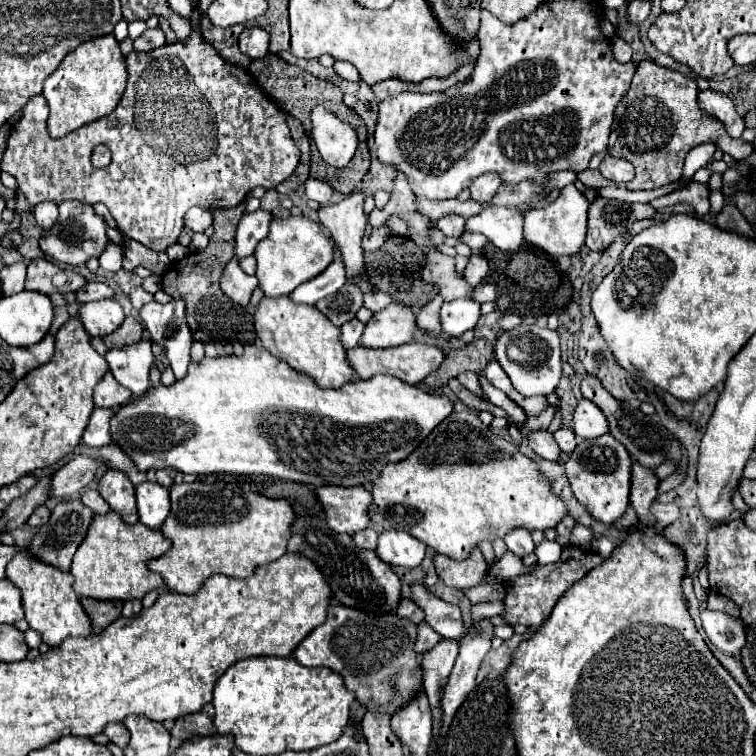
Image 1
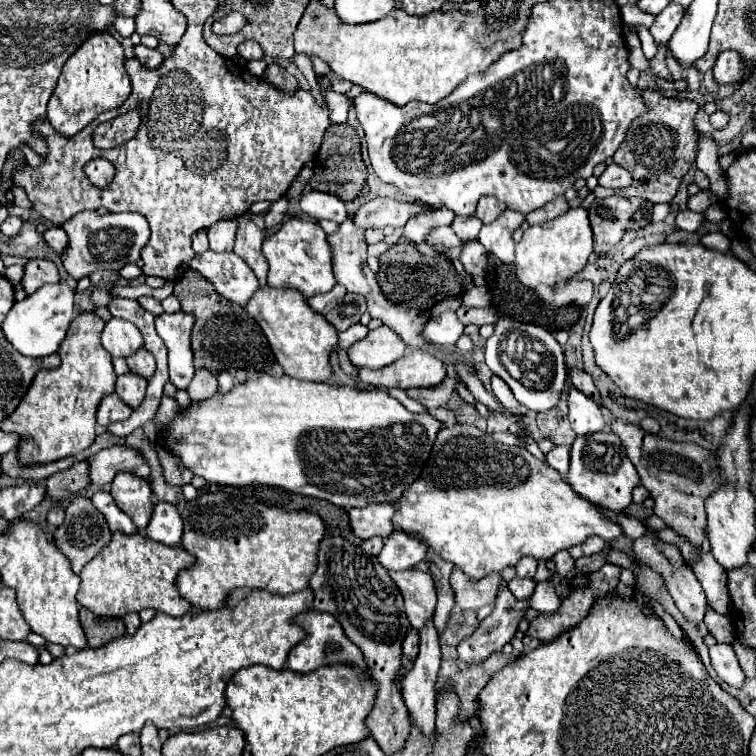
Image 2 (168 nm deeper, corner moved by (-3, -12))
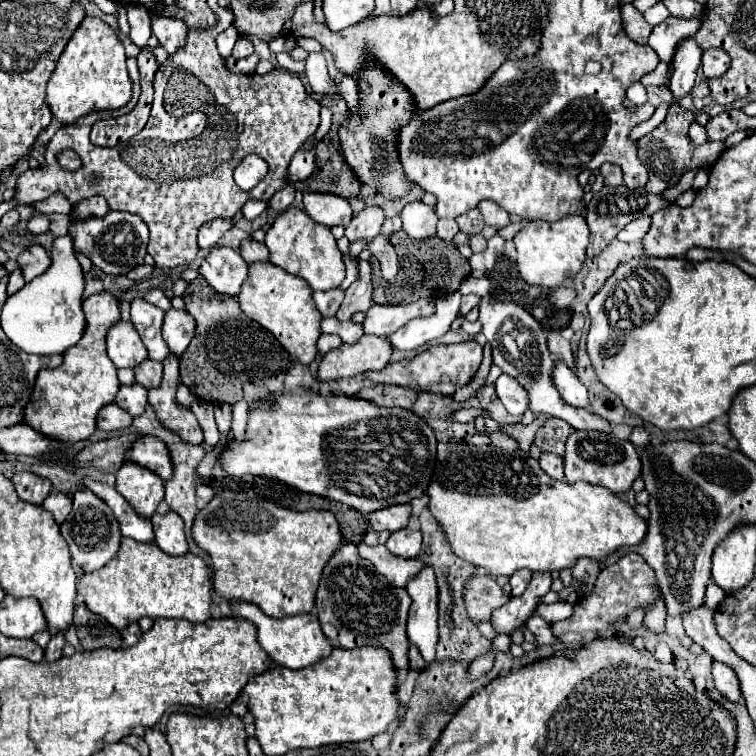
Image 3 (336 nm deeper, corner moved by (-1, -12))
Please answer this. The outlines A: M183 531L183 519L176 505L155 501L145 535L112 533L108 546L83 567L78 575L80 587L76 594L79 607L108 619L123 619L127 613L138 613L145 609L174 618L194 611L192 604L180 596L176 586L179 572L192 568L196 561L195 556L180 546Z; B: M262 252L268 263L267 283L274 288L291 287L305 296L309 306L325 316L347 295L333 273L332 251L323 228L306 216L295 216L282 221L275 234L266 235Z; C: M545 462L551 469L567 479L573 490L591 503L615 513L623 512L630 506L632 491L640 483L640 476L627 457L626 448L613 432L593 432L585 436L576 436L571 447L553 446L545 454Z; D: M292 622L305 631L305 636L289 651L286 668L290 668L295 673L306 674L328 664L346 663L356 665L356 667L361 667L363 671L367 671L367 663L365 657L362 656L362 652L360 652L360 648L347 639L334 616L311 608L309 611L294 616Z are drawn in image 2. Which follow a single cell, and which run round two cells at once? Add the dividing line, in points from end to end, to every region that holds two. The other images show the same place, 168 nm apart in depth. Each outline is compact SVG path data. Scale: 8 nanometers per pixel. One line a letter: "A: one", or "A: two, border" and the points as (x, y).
A: two, border (145, 535), (166, 545), (179, 545)
B: two, border (337, 282), (328, 291), (318, 293), (307, 299)
C: two, border (570, 447), (569, 467), (565, 477)
D: one

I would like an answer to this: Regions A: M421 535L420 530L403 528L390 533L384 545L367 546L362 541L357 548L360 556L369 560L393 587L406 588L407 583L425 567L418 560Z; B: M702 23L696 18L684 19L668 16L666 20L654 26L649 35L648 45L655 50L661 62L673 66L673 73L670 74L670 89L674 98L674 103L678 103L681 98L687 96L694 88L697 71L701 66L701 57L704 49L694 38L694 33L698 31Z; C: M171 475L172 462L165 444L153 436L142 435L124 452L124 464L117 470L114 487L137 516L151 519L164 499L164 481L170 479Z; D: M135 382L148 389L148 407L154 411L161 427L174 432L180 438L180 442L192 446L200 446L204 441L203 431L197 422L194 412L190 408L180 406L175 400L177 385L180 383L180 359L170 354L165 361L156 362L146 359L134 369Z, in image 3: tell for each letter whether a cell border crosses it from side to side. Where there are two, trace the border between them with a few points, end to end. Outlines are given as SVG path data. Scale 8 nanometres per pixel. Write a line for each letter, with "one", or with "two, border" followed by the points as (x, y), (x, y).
A: two, border (383, 545), (401, 558), (417, 558)
B: two, border (693, 36), (687, 35), (676, 45), (672, 53), (671, 62)
C: two, border (124, 461), (133, 461), (153, 471), (164, 480)
D: two, border (163, 363), (160, 382), (154, 388), (148, 389)

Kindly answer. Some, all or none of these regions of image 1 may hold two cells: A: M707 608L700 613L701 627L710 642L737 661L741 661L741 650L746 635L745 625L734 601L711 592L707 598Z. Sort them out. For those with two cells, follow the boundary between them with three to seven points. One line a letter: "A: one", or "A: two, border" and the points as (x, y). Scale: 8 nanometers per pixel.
A: two, border (707, 608), (726, 611), (740, 617)

